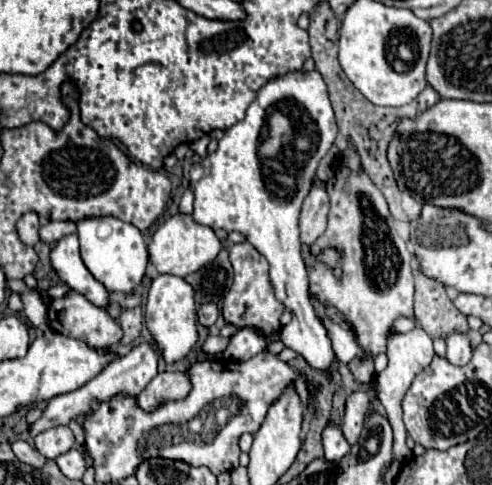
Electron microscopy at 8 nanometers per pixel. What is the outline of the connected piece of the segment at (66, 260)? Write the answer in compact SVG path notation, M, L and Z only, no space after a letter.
M69 234L61 238L53 252L51 252L51 264L57 270L59 278L79 294L83 294L91 304L99 308L109 306L109 290L93 278L93 274L85 268L81 256L79 256L79 240L77 234Z

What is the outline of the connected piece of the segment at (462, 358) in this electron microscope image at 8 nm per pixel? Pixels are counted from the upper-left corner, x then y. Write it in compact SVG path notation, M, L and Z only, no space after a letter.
M451 334L447 338L447 354L445 358L455 366L465 366L471 360L471 344L465 334Z

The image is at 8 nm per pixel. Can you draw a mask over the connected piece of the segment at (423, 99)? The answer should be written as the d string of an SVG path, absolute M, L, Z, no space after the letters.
M427 86L427 88L417 96L417 100L419 100L419 110L423 112L423 110L429 110L429 108L439 100L439 96L437 96L437 92L435 92L431 86Z

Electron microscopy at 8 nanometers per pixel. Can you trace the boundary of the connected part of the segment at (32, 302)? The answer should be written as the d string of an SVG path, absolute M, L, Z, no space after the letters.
M27 292L27 294L23 294L21 298L23 298L23 304L25 304L23 314L29 318L29 322L31 322L35 328L39 328L39 330L47 330L47 328L49 328L47 318L45 318L47 306L41 302L39 292Z

